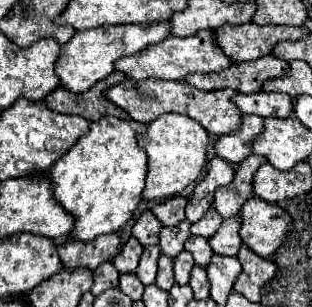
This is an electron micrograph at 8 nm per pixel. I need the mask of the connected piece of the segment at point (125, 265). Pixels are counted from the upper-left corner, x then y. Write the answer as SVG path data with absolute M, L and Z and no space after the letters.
M129 237L129 241L123 245L123 249L115 255L113 265L119 273L135 273L139 257L141 257L143 247L139 245L139 241L135 237Z

